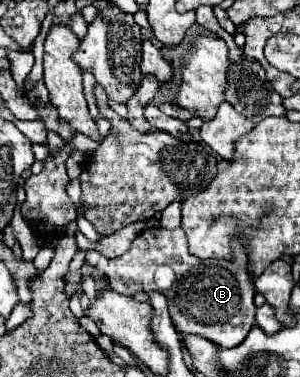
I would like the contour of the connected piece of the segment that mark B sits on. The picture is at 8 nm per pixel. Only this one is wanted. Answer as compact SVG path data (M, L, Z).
M145 229L139 233L131 245L131 249L117 257L107 259L97 251L87 251L87 263L99 269L103 275L107 275L113 291L119 291L121 295L135 295L137 291L159 291L153 275L157 267L169 265L177 281L169 291L161 291L169 301L169 313L173 319L173 325L183 335L199 335L205 337L219 347L235 347L239 345L247 335L249 329L255 325L255 287L251 277L247 275L247 257L241 249L241 245L235 241L235 259L197 259L187 251L187 237L183 229Z

